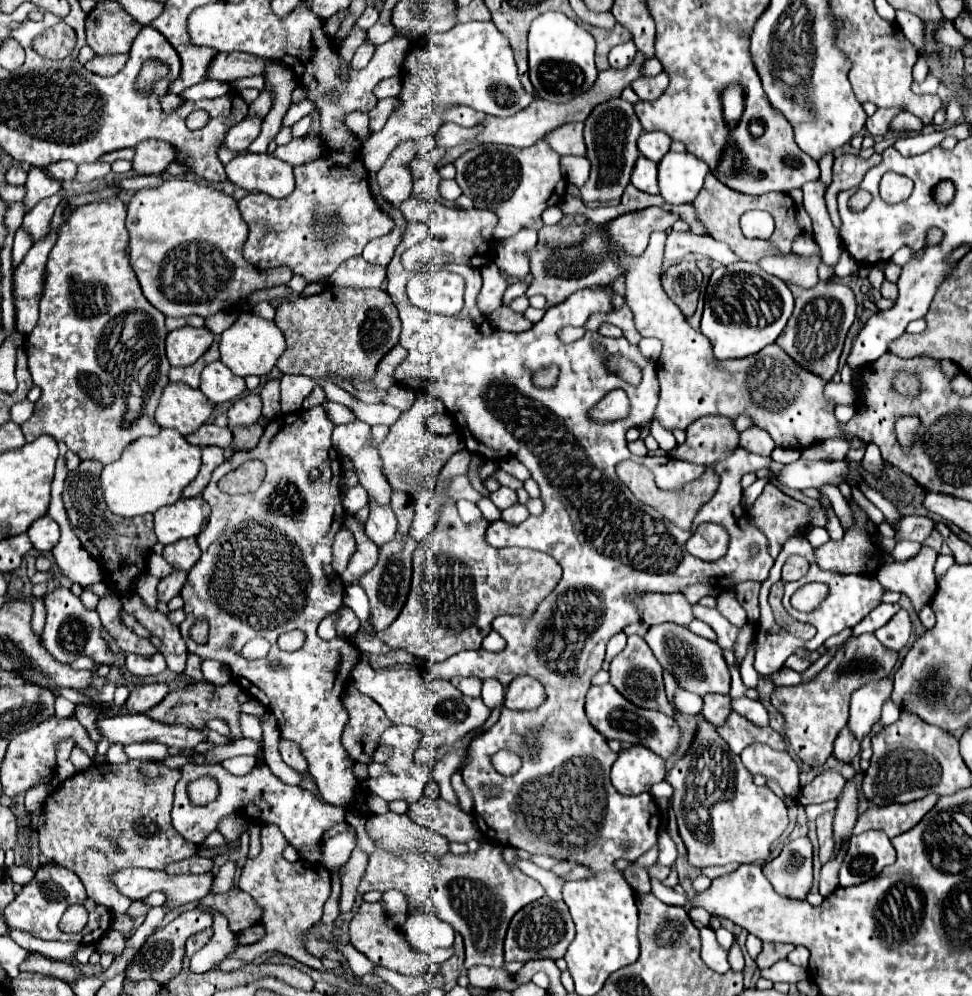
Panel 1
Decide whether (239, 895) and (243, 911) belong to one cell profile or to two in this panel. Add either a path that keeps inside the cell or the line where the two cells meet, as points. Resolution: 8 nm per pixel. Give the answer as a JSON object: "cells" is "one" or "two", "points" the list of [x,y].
{"cells":"one","points":[[239,904]]}

